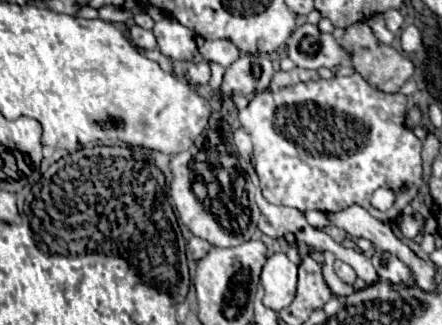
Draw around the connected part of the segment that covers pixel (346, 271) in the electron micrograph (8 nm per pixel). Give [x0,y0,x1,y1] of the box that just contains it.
[334,260,356,284]

